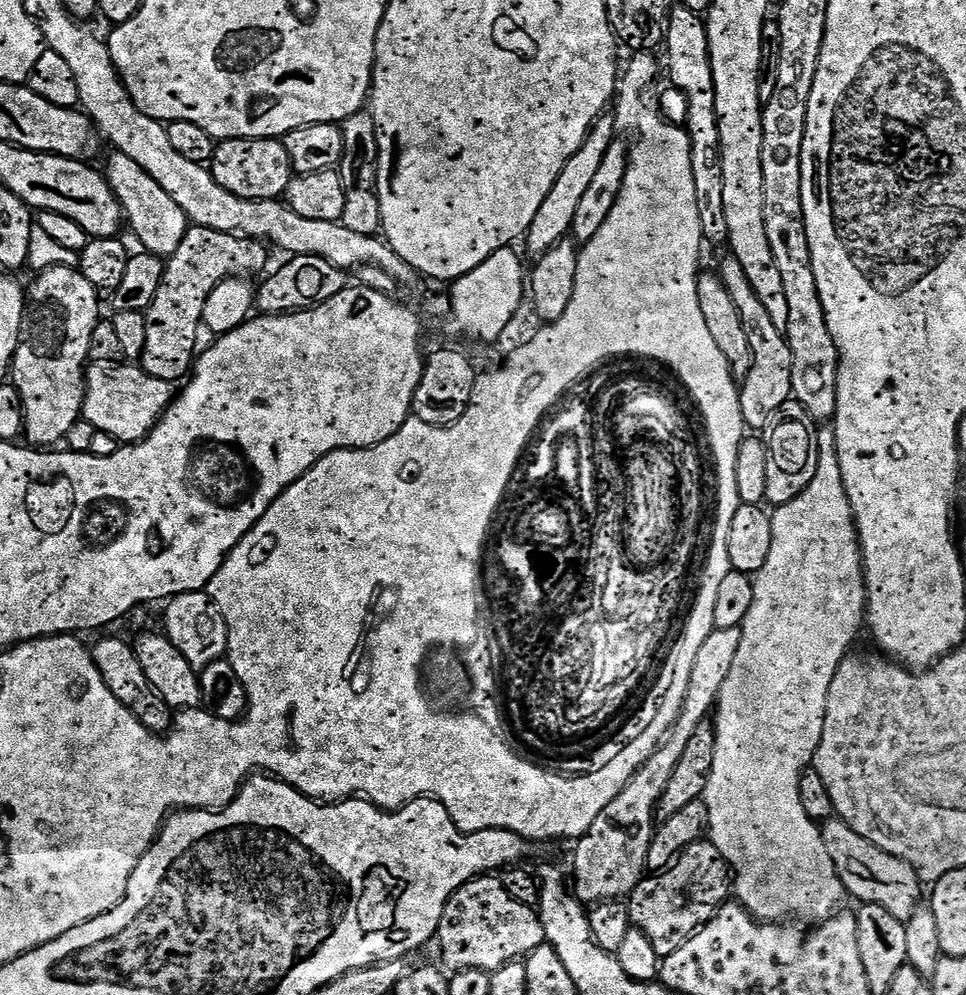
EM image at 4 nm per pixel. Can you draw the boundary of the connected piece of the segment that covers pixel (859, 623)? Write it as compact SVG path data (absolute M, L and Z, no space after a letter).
M832 426L821 427L818 431L818 470L810 486L794 498L794 502L779 505L771 513L774 542L770 546L770 555L766 558L766 566L754 576L754 606L750 606L750 614L746 614L740 628L742 642L738 646L738 655L734 658L734 666L726 682L722 682L720 699L714 709L714 727L716 730L716 749L714 750L714 770L710 770L708 785L703 799L706 810L710 810L708 836L710 843L722 854L729 869L734 873L734 896L742 907L752 915L753 920L761 922L784 922L788 916L788 872L796 868L796 876L804 885L800 888L800 896L812 903L816 912L827 913L838 893L836 873L830 865L830 854L826 854L826 846L822 842L822 834L817 821L806 818L806 810L802 810L802 798L798 794L800 773L809 771L812 759L816 756L818 742L822 742L822 726L826 722L826 698L830 694L830 682L834 682L834 674L838 666L849 655L856 635L862 632L866 624L868 603L866 602L866 586L864 585L864 563L860 557L860 539L856 533L856 519L850 510L850 498L846 498L846 490L842 486L842 470L838 466L836 453L836 430Z

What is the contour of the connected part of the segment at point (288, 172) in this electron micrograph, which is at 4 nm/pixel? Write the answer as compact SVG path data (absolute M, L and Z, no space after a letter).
M222 140L212 155L210 171L214 182L238 198L278 200L287 193L294 175L290 154L279 140Z

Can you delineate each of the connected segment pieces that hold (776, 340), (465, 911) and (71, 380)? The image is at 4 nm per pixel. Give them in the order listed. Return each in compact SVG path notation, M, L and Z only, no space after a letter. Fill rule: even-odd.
M731 254L718 267L720 281L730 290L730 298L734 298L734 306L738 306L738 314L742 314L742 326L746 330L746 338L750 338L750 350L754 358L754 366L750 366L750 374L739 385L740 409L745 425L752 430L767 428L770 418L778 414L778 410L792 395L792 355L788 338L781 328L774 326L770 314L762 307L758 294L754 294L754 286L742 271L742 262L738 262Z
M496 874L475 876L453 894L450 902L446 902L442 910L442 922L438 926L434 940L437 945L440 943L445 969L452 968L453 973L462 970L482 970L489 974L512 961L523 961L530 953L546 943L544 923L540 920L539 911L518 902L518 898L510 898L510 890L506 890L503 879Z
M18 352L20 360L13 358L10 369L10 383L18 390L20 401L24 407L23 439L32 446L56 446L67 437L70 426L81 419L84 410L84 377L86 368L78 366L80 355L76 352L62 354L56 360L39 360L33 352Z

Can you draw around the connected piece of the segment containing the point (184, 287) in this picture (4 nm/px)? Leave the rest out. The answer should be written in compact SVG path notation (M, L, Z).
M189 227L178 250L167 257L158 294L154 294L154 302L150 302L148 311L144 313L146 350L139 358L144 372L154 378L183 381L193 371L198 356L194 340L198 324L204 318L206 298L210 298L210 294L214 294L224 280L246 278L262 271L268 264L267 251L269 249L259 240L250 240L231 232Z

